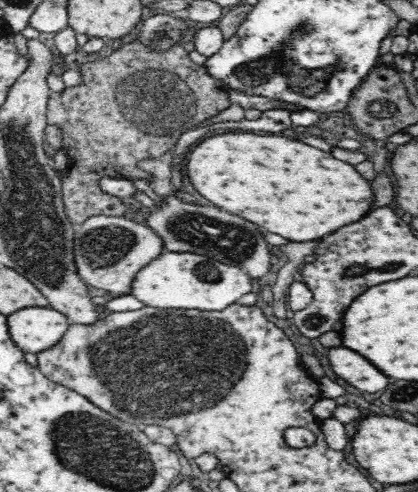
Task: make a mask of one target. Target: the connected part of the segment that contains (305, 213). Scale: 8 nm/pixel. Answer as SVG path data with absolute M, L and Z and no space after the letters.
M224 132L210 136L196 144L186 156L184 178L198 194L222 210L238 214L268 232L276 232L294 242L314 240L344 224L360 220L372 202L368 182L362 180L352 166L332 158L328 152L284 136L258 136L250 132Z

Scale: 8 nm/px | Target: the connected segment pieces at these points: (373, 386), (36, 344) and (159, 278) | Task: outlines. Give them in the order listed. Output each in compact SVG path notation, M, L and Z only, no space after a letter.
M330 348L328 350L330 368L338 378L348 382L360 392L378 392L386 388L386 376L382 376L370 362L366 362L360 354L346 348Z
M30 307L6 318L10 338L22 352L40 353L62 338L69 319L52 308Z
M164 251L138 270L129 288L129 294L113 296L103 304L104 309L128 312L143 307L154 309L198 309L210 312L225 310L242 294L252 290L252 278L240 267L226 266L208 260L200 254Z

